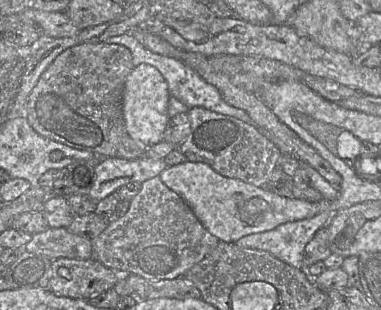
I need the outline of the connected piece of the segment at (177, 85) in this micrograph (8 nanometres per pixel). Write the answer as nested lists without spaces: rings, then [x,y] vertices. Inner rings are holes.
[[[125,33],[110,37],[106,43],[119,44],[129,49],[132,55],[134,67],[140,64],[149,64],[155,67],[165,79],[170,97],[182,102],[188,109],[202,107],[215,113],[237,118],[247,124],[252,124],[250,116],[241,109],[229,105],[213,85],[207,83],[193,69],[174,58],[169,58],[146,49],[131,33]]]

